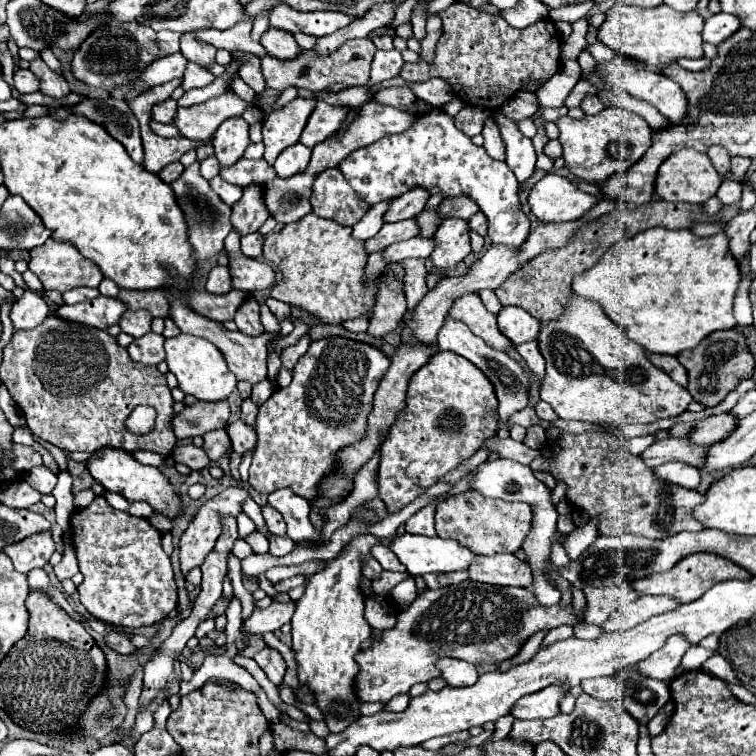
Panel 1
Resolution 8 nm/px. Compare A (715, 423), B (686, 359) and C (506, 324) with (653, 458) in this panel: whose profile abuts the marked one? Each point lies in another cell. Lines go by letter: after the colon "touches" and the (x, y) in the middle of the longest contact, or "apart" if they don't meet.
A: touches (695, 444)
B: apart
C: apart

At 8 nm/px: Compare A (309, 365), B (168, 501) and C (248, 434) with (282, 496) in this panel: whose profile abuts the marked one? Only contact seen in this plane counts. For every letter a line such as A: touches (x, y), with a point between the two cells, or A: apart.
A: touches (292, 491)
B: apart
C: apart

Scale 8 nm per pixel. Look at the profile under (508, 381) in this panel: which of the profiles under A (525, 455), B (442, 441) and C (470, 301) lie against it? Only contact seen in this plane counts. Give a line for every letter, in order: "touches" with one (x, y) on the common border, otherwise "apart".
A: touches (502, 439)
B: touches (484, 375)
C: touches (476, 334)

